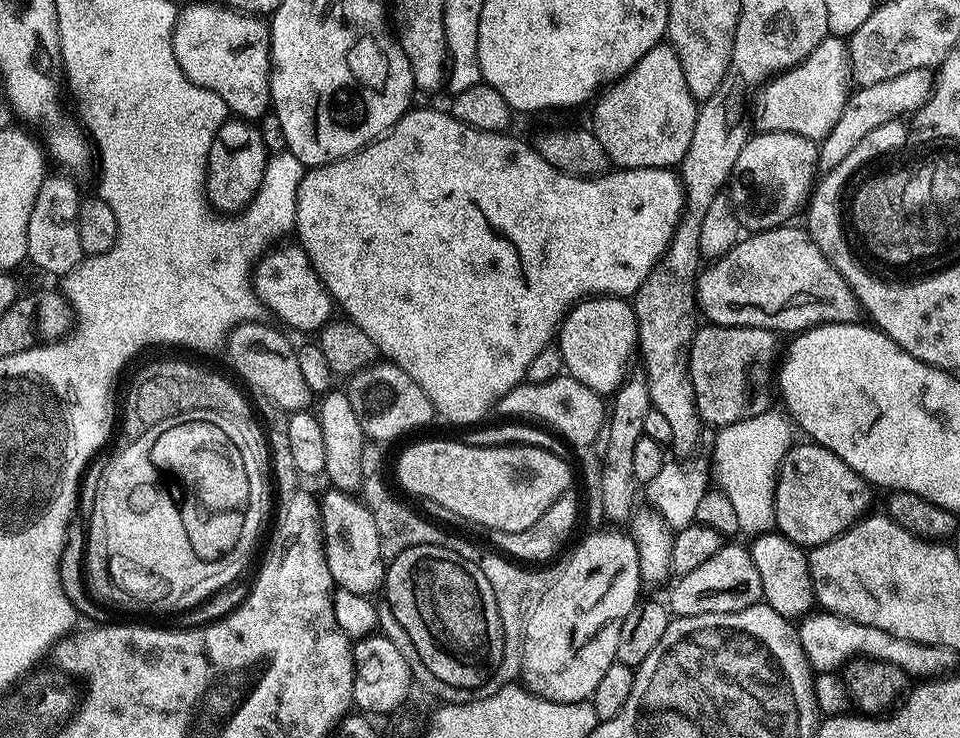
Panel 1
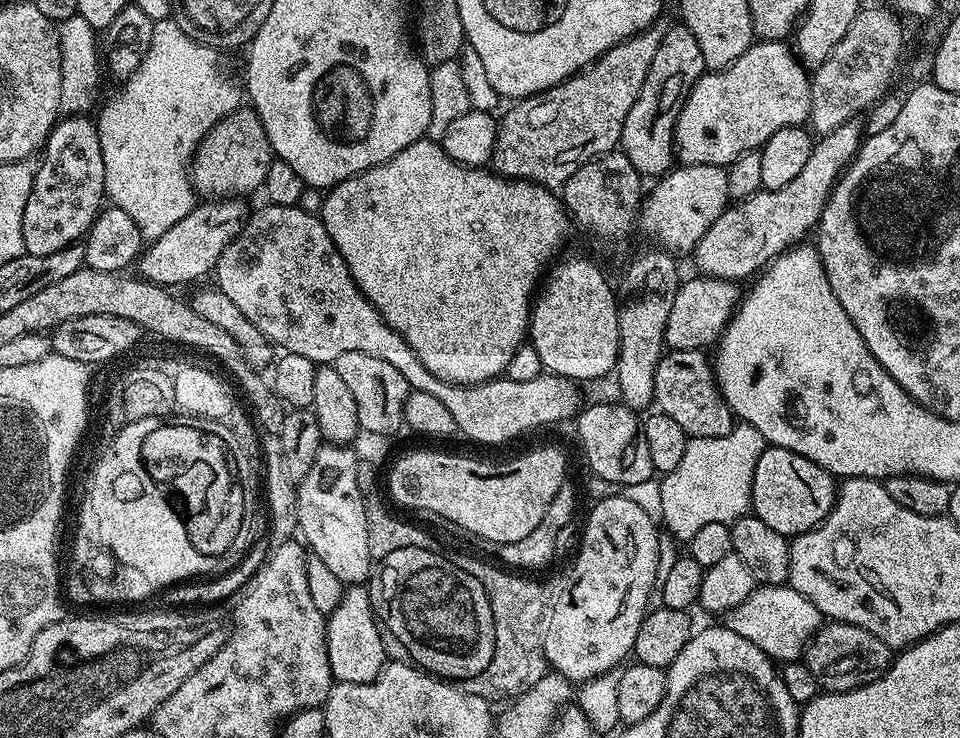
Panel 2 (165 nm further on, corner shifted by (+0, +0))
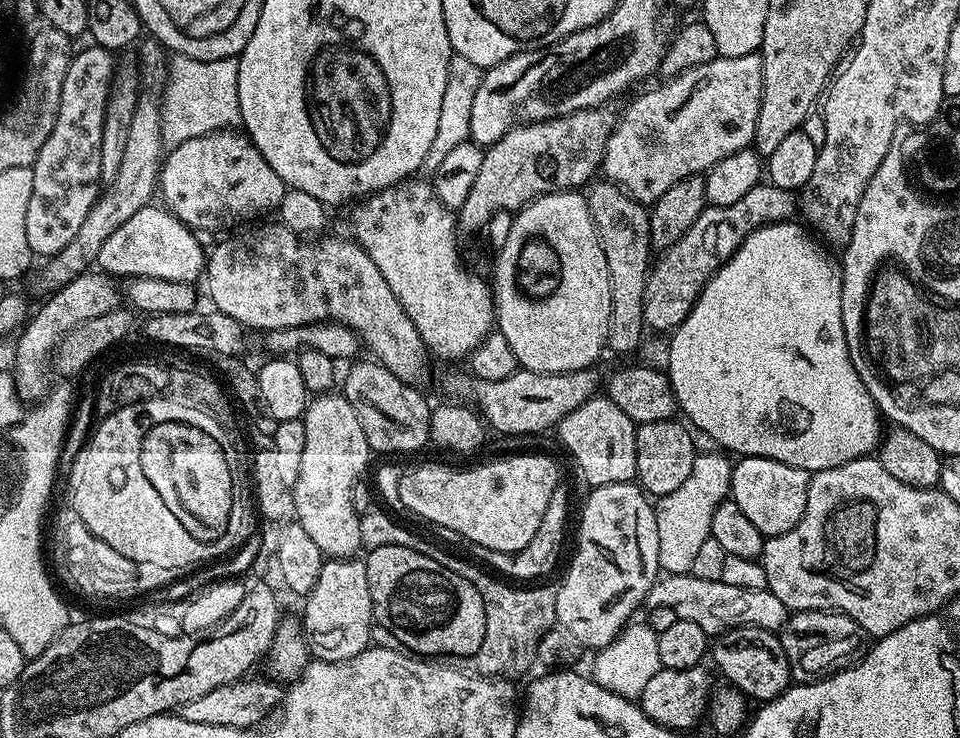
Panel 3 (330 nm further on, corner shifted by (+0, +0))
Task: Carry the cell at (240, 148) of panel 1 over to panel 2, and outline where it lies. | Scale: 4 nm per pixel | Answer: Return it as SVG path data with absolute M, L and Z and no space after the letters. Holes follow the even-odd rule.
M208 198L197 203L190 214L186 214L186 218L176 220L166 234L143 249L138 260L139 275L152 284L165 286L188 284L191 280L202 279L207 272L209 275L215 269L222 250L230 246L230 242L244 227L250 212L244 203L240 198Z

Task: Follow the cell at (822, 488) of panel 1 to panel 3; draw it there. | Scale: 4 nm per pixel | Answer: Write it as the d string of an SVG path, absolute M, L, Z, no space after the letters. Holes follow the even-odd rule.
M741 456L732 465L730 499L738 502L742 514L746 514L746 518L750 518L750 522L754 522L754 526L758 526L758 530L764 537L786 534L790 530L794 530L794 526L798 526L802 514L808 508L806 498L808 497L809 479L809 472L794 466L786 466L786 462L774 462L770 458L761 456Z

